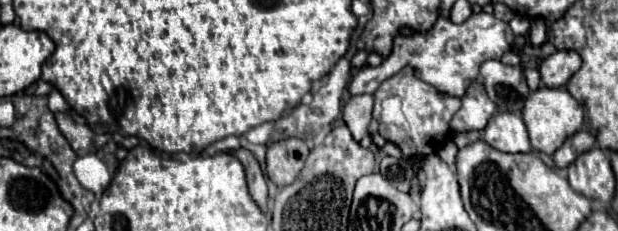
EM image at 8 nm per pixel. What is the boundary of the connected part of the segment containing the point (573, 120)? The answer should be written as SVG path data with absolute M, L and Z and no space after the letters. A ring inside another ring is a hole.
M541 86L539 90L527 96L525 108L521 114L523 114L523 122L531 138L531 148L537 152L545 152L545 154L553 154L571 134L583 128L583 106L565 88Z

